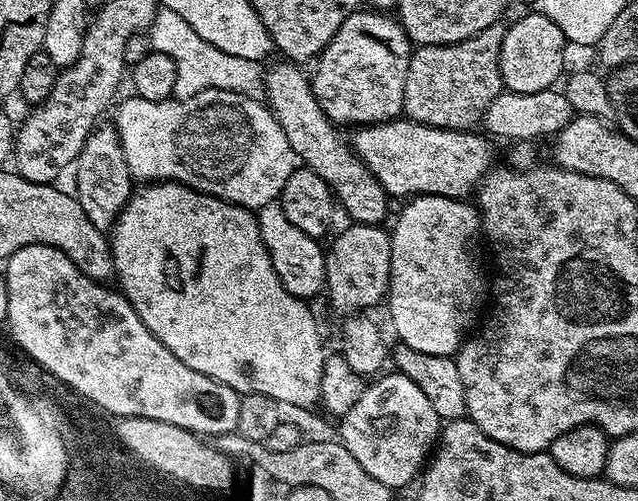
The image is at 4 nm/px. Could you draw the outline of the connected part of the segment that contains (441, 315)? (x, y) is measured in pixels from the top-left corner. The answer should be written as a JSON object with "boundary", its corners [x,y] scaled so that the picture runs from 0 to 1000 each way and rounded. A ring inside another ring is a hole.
{"boundary":[[[647,393],[636,403],[638,409],[625,425],[619,441],[619,457],[613,467],[613,555],[603,595],[607,625],[613,631],[613,649],[619,655],[624,679],[638,689],[647,701],[660,701],[660,709],[688,709],[691,713],[712,713],[718,705],[726,683],[740,663],[738,647],[749,643],[751,607],[757,601],[757,537],[751,531],[751,465],[754,473],[754,427],[737,399],[718,393]]]}

